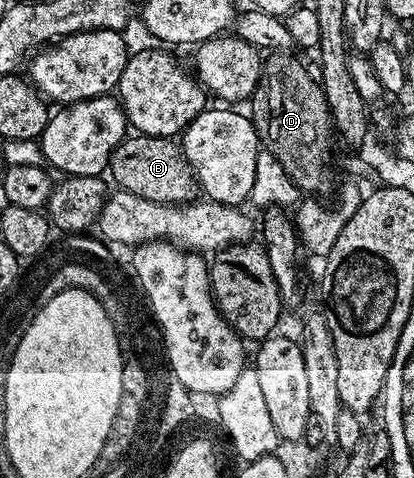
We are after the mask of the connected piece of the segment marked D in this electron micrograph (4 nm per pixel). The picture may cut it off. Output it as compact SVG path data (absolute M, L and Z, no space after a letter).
M270 52L262 63L258 87L249 99L249 113L261 149L267 150L283 165L284 172L306 196L324 196L335 189L330 149L336 143L333 116L317 77L290 52Z

